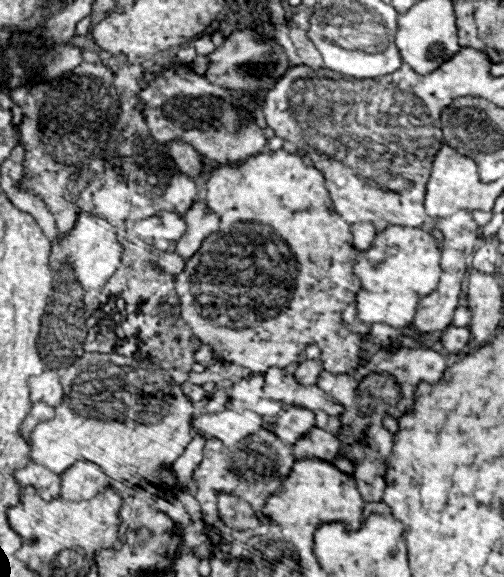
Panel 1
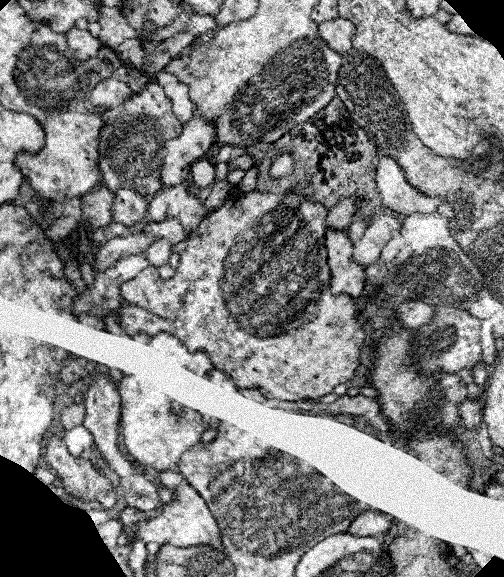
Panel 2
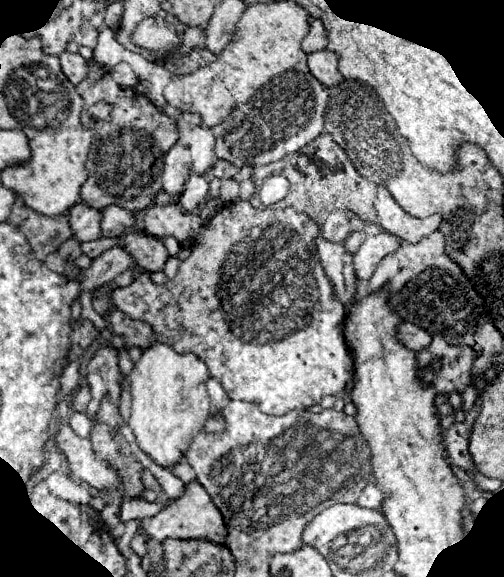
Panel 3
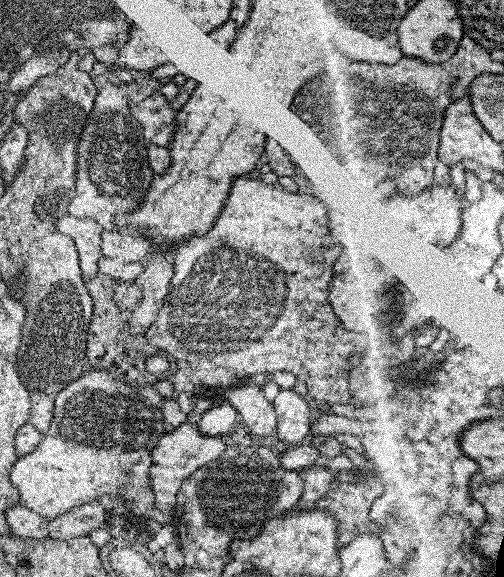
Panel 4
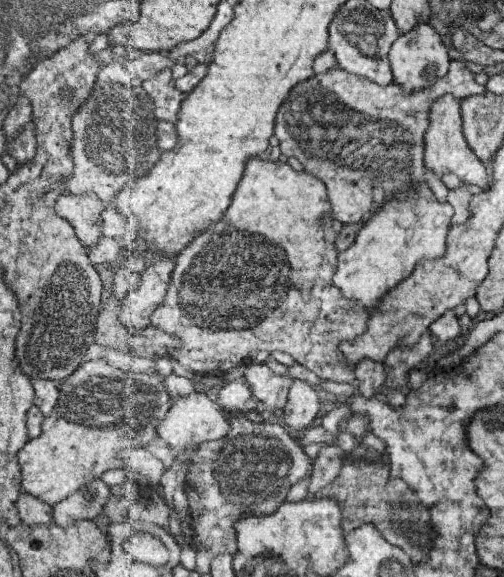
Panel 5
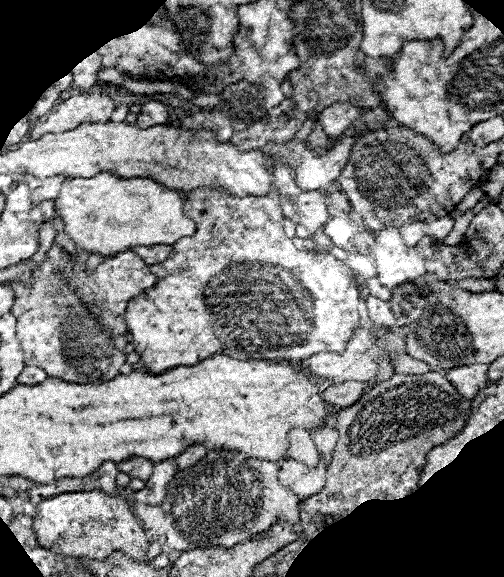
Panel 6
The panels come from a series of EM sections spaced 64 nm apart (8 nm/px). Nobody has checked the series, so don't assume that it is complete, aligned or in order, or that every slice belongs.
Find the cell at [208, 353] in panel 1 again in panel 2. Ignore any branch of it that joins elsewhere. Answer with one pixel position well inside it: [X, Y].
[246, 184]

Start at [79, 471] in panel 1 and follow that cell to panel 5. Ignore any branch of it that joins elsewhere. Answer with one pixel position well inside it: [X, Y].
[88, 503]

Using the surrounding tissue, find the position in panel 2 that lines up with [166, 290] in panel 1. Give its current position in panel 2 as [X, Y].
[321, 204]

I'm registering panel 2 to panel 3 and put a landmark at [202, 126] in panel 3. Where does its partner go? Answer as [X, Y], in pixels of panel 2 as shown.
[209, 105]

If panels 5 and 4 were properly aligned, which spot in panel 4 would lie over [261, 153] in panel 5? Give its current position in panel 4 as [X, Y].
[252, 174]

